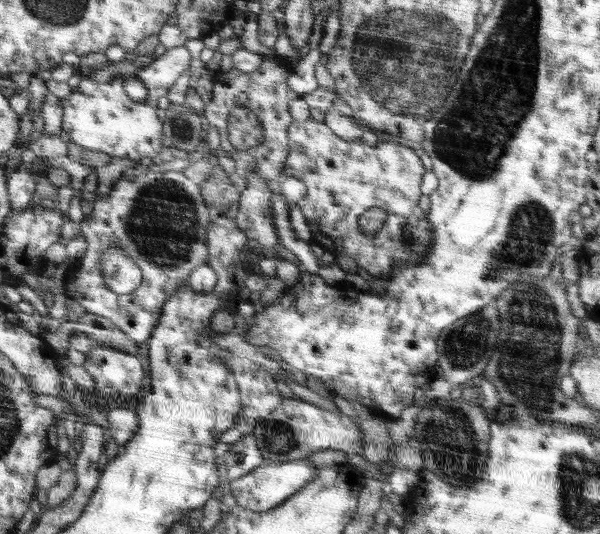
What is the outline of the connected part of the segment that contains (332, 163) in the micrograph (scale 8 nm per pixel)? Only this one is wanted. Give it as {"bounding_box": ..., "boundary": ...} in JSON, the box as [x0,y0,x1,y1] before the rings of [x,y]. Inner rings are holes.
{"bounding_box":[284,117,433,281],"boundary":[[[312,117],[306,122],[291,121],[287,137],[290,151],[284,176],[298,178],[306,186],[307,194],[297,206],[310,228],[310,242],[318,244],[324,253],[329,252],[334,256],[344,254],[352,258],[358,267],[364,268],[378,280],[387,281],[393,269],[414,267],[423,262],[432,249],[433,231],[427,213],[419,208],[420,197],[423,195],[420,182],[427,170],[414,149],[393,141],[378,142],[376,147],[369,146],[362,138],[347,141]],[[372,207],[385,210],[388,219],[374,238],[367,238],[360,228],[359,219]]]}

